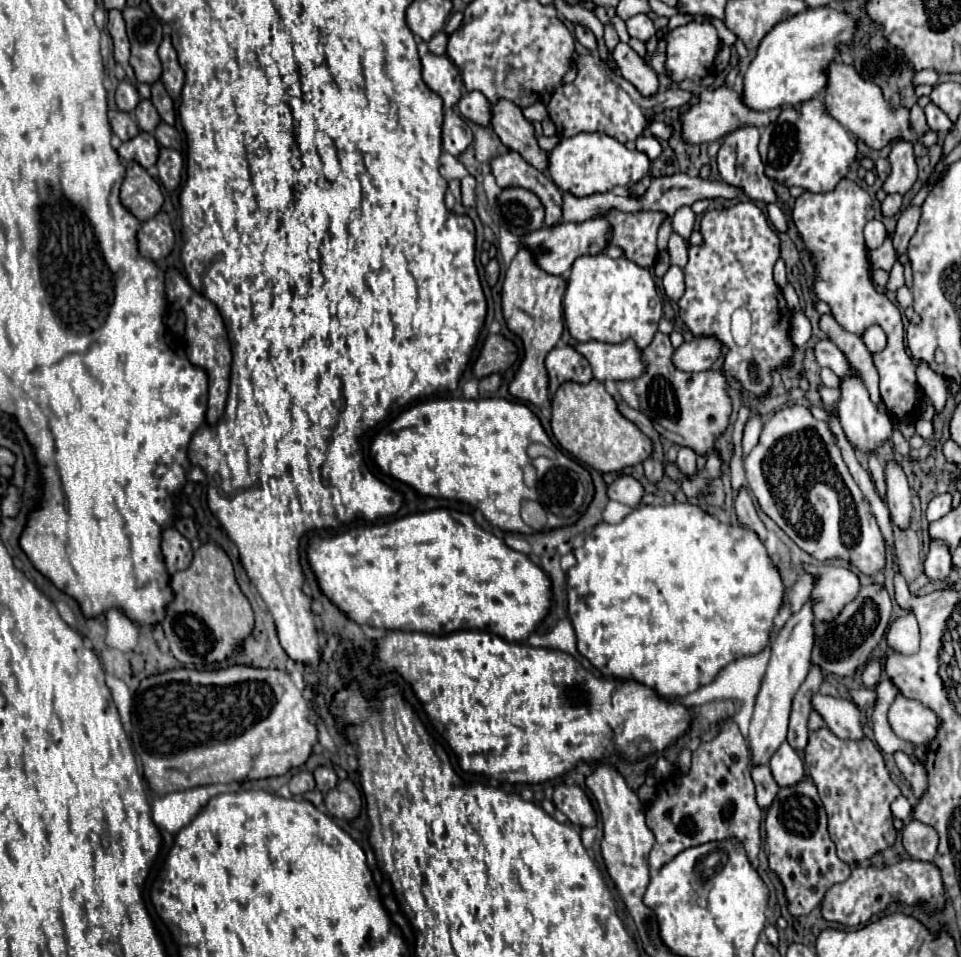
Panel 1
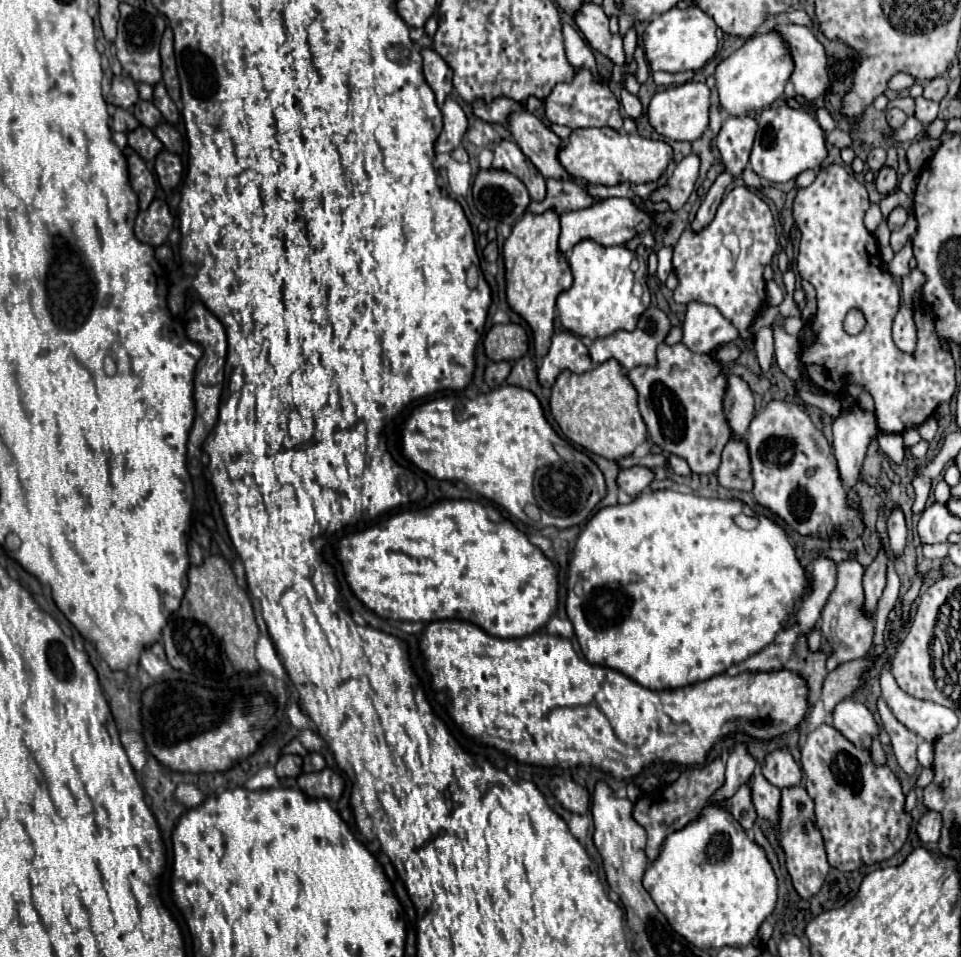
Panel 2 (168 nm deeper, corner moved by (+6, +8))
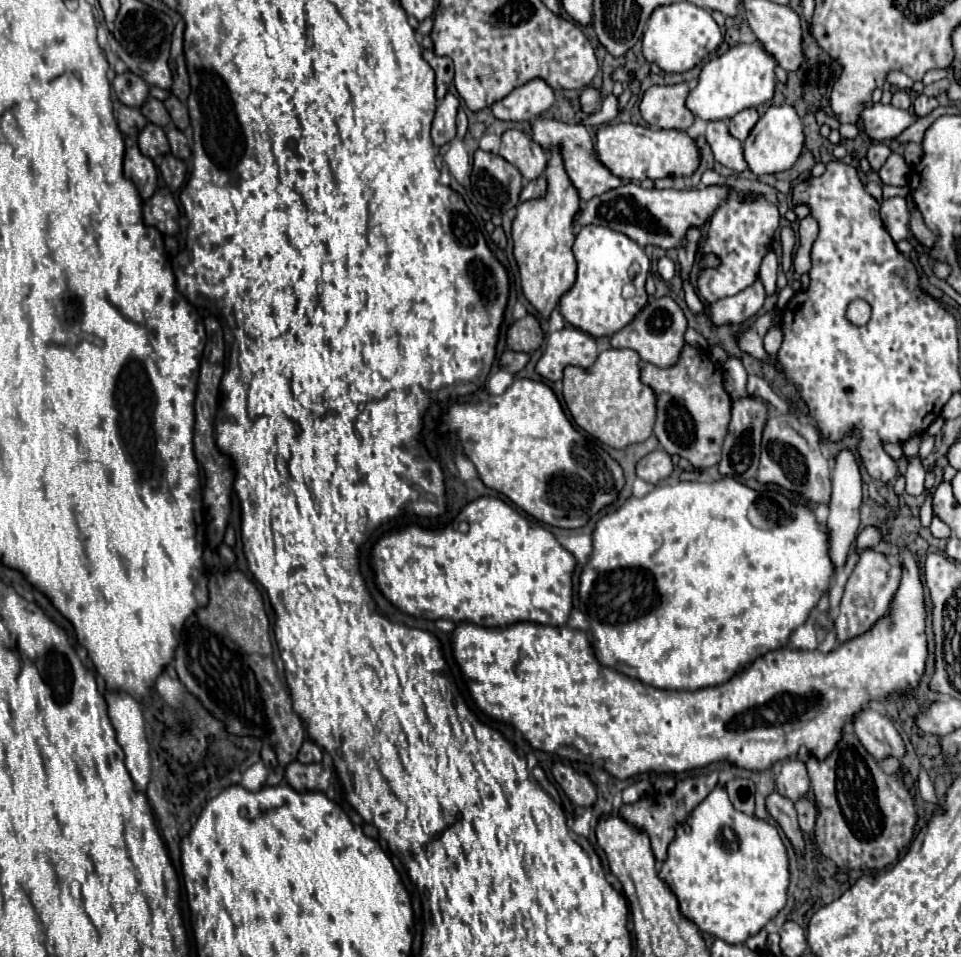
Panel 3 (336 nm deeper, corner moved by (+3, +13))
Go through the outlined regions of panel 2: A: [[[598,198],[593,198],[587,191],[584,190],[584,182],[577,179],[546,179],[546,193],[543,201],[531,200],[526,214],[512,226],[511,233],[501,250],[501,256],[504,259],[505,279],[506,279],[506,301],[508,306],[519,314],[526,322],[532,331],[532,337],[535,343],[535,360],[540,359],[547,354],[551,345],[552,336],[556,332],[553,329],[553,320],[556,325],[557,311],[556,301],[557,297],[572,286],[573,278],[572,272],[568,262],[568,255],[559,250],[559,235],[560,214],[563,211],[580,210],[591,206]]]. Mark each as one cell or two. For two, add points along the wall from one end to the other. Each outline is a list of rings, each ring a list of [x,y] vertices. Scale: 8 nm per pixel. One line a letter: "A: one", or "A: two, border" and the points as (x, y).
A: two, border (528, 208), (531, 212), (535, 213), (542, 213), (552, 208), (559, 214)

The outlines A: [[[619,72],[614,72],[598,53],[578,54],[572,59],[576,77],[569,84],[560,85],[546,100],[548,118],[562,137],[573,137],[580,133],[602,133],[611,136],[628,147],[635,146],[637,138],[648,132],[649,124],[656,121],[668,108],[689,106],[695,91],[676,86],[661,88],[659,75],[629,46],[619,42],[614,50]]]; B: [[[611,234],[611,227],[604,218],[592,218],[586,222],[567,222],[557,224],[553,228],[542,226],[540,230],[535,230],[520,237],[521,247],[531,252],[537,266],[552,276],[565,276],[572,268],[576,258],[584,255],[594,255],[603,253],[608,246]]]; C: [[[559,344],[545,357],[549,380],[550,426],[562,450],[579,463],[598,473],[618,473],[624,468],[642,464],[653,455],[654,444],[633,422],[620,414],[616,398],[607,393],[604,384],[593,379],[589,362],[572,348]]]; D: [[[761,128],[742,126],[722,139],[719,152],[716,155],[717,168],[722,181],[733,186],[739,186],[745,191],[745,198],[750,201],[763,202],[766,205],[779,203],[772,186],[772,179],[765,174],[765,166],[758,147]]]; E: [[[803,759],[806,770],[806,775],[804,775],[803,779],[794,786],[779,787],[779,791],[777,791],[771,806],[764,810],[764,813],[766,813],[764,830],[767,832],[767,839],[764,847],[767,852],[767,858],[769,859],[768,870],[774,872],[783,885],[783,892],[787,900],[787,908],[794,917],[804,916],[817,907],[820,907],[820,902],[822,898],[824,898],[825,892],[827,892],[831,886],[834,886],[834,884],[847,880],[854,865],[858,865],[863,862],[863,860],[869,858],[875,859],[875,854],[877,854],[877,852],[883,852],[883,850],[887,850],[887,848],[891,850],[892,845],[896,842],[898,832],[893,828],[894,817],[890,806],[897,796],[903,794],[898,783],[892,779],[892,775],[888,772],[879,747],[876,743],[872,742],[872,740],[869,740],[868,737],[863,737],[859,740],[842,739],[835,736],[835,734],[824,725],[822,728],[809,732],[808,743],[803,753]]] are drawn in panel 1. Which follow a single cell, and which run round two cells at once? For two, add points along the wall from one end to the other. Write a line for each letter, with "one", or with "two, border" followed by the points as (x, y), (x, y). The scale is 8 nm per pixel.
A: two, border (618, 72), (644, 95), (650, 95), (661, 89)
B: one
C: two, border (592, 379), (586, 383), (565, 381), (551, 396)
D: one
E: two, border (806, 775), (814, 783), (821, 800), (827, 818), (827, 831), (836, 853), (851, 867)

